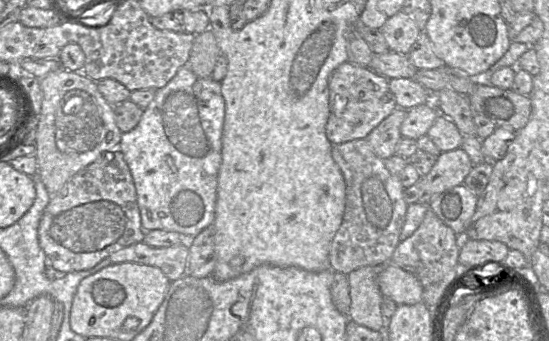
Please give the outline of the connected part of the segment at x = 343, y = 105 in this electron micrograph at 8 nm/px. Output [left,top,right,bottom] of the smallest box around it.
[325,61,397,145]

